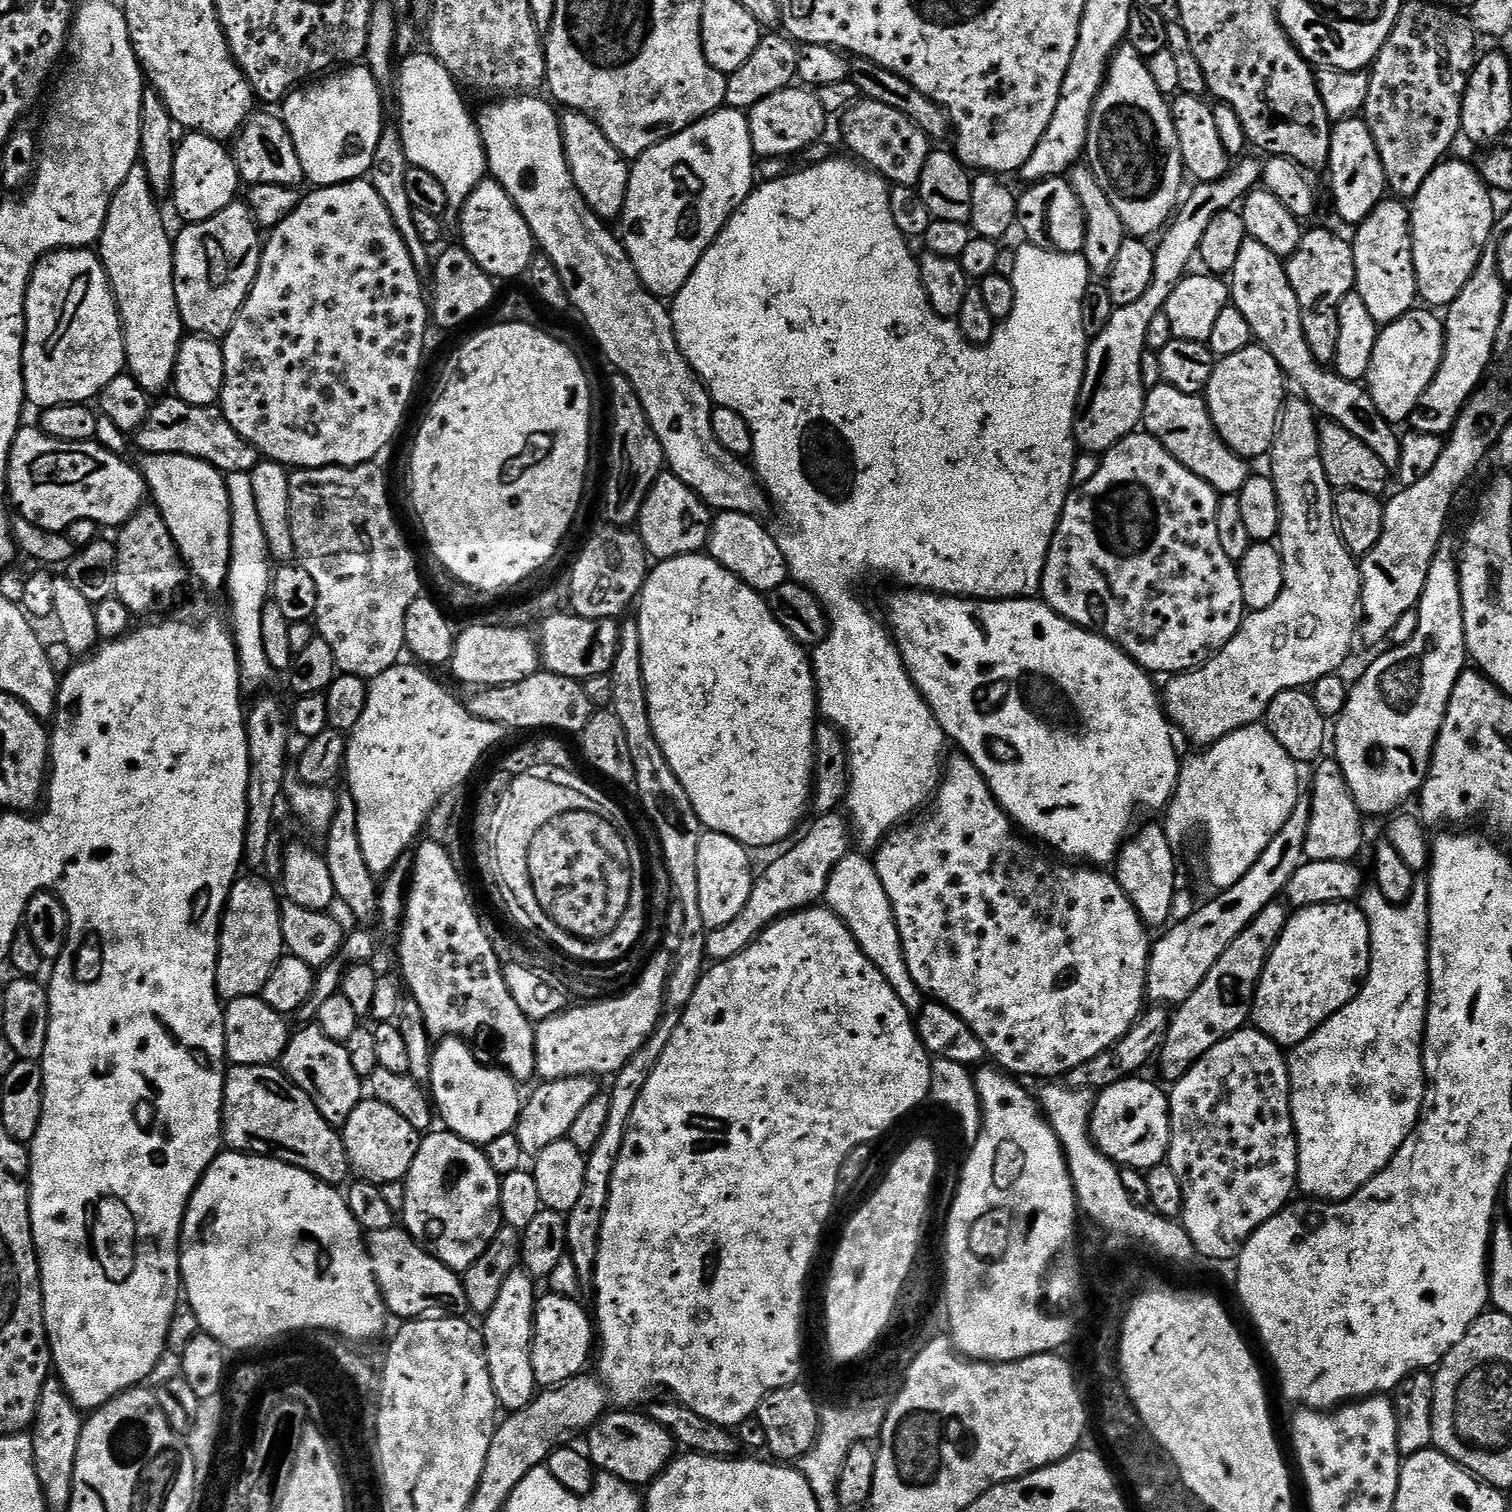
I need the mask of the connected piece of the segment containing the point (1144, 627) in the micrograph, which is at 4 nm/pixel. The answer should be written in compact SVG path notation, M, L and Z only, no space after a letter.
M1137 430L1122 438L1099 459L1100 465L1094 478L1085 485L1073 487L1068 494L1068 501L1064 504L1056 533L1050 542L1050 550L1042 574L1040 583L1042 599L1059 616L1065 616L1071 624L1087 628L1089 632L1096 632L1100 636L1105 636L1110 642L1114 642L1135 664L1142 665L1149 674L1157 674L1156 672L1179 674L1201 667L1217 652L1221 652L1226 642L1230 642L1230 638L1234 638L1246 615L1242 598L1242 582L1237 565L1226 554L1226 550L1222 550L1222 541L1218 538L1218 506L1221 495L1206 482L1202 482L1198 474L1186 470L1186 466L1182 466L1178 458L1174 458L1164 449L1162 442L1158 442L1143 430Z

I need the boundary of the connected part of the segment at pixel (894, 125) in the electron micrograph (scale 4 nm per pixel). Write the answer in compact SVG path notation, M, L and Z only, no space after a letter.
M861 99L839 117L840 132L855 157L871 171L879 172L889 185L900 185L915 189L922 178L922 166L930 151L928 135L906 114L894 110L894 106L885 106L882 102Z

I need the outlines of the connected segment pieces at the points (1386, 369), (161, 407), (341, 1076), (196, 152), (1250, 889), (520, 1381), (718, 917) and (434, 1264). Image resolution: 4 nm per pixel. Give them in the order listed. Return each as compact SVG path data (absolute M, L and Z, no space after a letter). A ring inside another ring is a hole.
M1417 306L1393 324L1383 325L1366 377L1366 387L1370 398L1374 398L1374 406L1378 406L1378 414L1393 426L1400 426L1403 420L1405 423L1418 406L1418 398L1426 394L1426 386L1430 386L1434 374L1438 374L1443 357L1444 321L1435 311Z
M168 394L151 405L146 422L134 434L136 444L141 453L149 456L189 456L210 462L219 472L251 473L262 457L230 422L226 422L224 412L218 406L194 406L187 404L175 394ZM169 395L169 396L168 396ZM168 396L168 397L167 397Z
M304 1026L301 1032L293 1031L278 1064L284 1075L312 1099L314 1106L318 1106L322 1118L333 1126L342 1126L365 1095L365 1081L350 1063L350 1054L346 1054L343 1044L328 1038L318 1026Z
M188 132L185 137L176 145L170 200L176 203L176 212L181 216L181 221L197 224L214 218L214 214L234 203L242 181L233 153L229 149L227 152L224 149L227 147L221 141L203 136L201 132Z
M1301 798L1290 814L1286 826L1274 834L1270 846L1262 850L1258 862L1234 882L1234 886L1217 891L1213 900L1201 903L1190 914L1190 918L1175 921L1163 934L1155 937L1148 954L1148 987L1146 996L1156 1006L1179 1006L1202 986L1202 978L1210 974L1210 966L1222 958L1226 946L1266 910L1283 893L1285 885L1305 863L1304 843L1308 833L1308 823L1312 817L1312 806Z
M517 1270L506 1278L494 1306L483 1317L484 1357L494 1382L497 1405L509 1413L520 1412L538 1395L538 1385L532 1365L532 1320L536 1317L537 1281L524 1270Z
M705 831L698 842L698 910L702 910L702 922L705 929L711 930L726 926L746 906L746 898L750 898L750 890L754 879L752 860L749 849L739 844L726 834Z
M393 1226L386 1230L367 1233L366 1247L368 1258L372 1262L372 1273L377 1286L380 1287L380 1295L384 1298L384 1307L391 1315L393 1312L394 1315L401 1316L401 1321L407 1322L439 1313L436 1312L439 1308L449 1308L452 1311L449 1313L452 1314L464 1314L469 1311L463 1279L451 1268L447 1268L441 1260L434 1258L431 1252L419 1244L403 1227Z

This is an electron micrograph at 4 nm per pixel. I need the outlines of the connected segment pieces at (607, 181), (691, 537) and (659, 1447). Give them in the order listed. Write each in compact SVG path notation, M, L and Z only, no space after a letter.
M565 111L560 116L560 133L574 186L578 186L582 198L596 216L605 222L615 221L623 213L626 202L629 161L618 150L614 150L606 134L602 134L600 127L586 114Z
M670 470L661 471L640 511L638 531L653 561L699 553L707 545L714 516L707 504Z
M609 1411L588 1429L586 1455L597 1469L617 1476L619 1480L625 1480L633 1486L651 1485L652 1481L672 1463L678 1445L664 1427L654 1422L654 1418L643 1411L616 1411L620 1412Z

